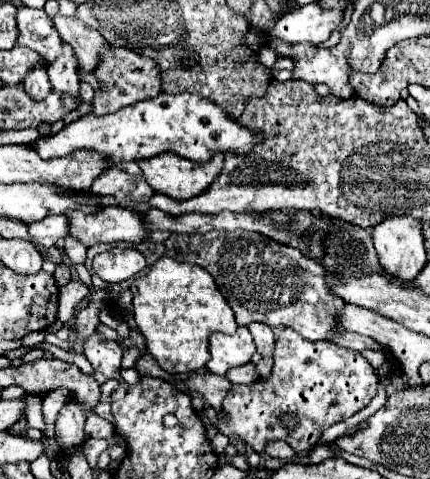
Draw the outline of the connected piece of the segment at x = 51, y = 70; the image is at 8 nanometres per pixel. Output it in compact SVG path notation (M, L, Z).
M63 45L63 55L47 67L49 81L53 85L53 91L67 93L73 99L79 99L79 77L77 77L77 61L73 57L73 49L69 45Z

